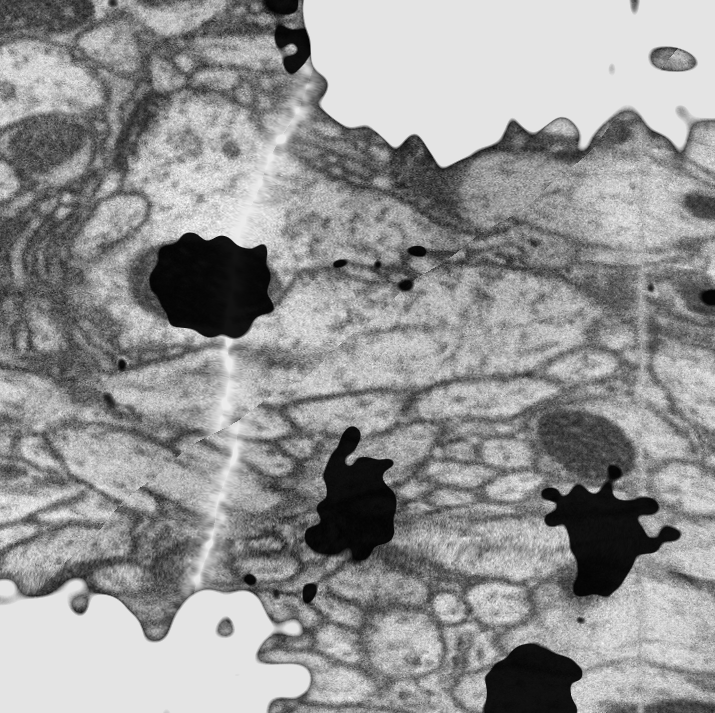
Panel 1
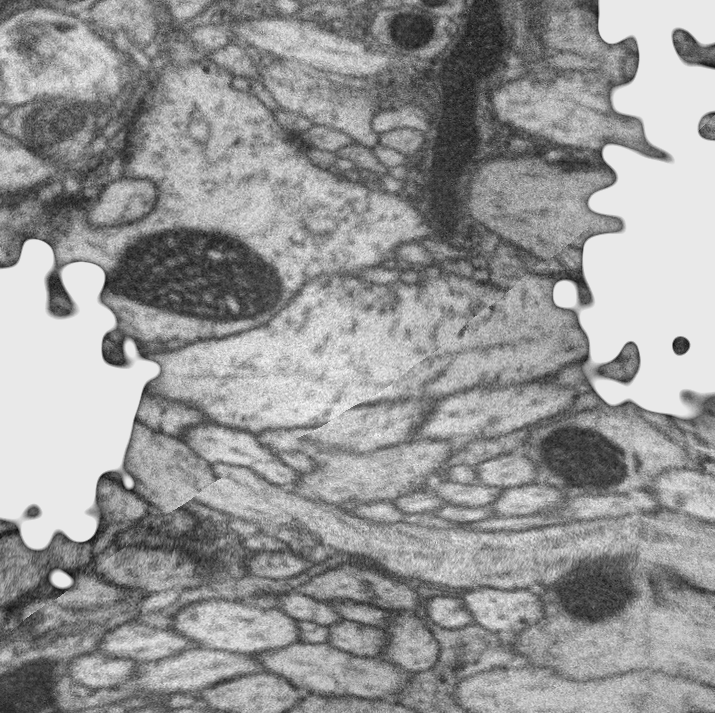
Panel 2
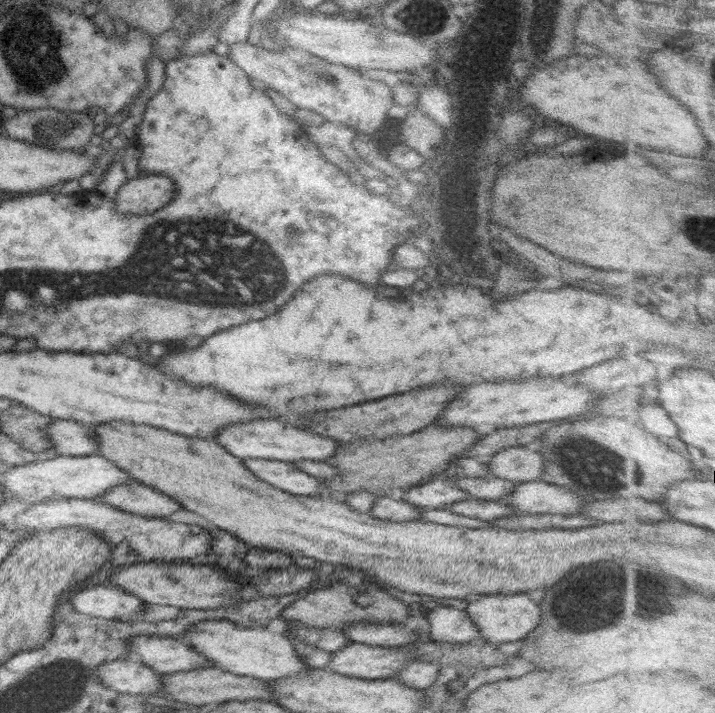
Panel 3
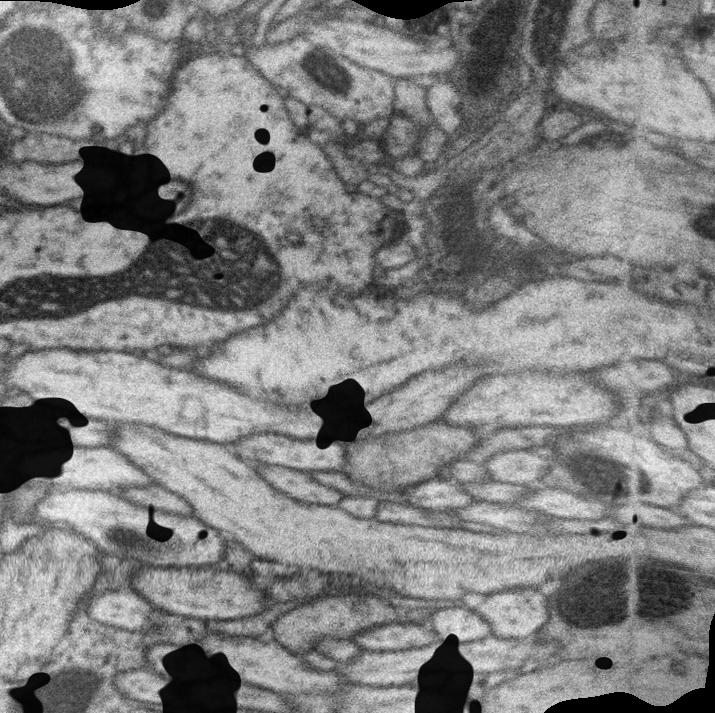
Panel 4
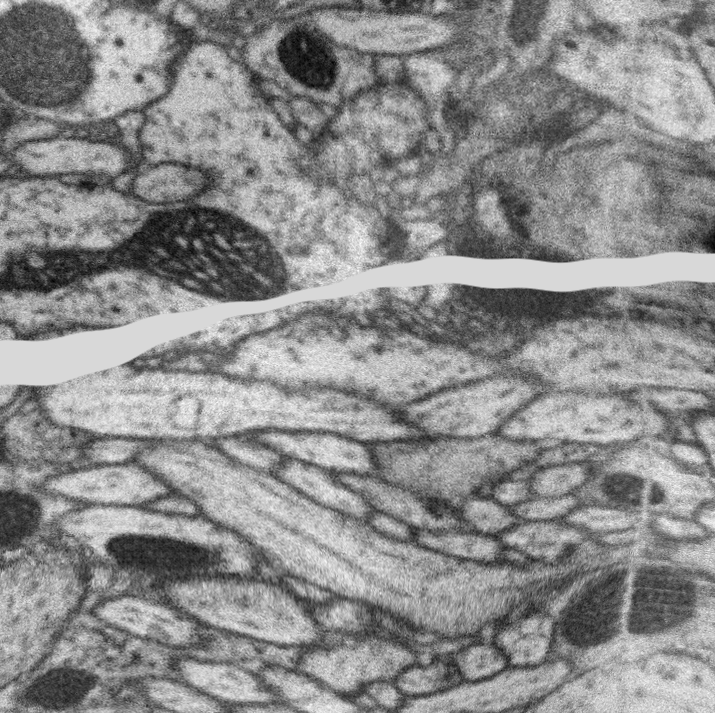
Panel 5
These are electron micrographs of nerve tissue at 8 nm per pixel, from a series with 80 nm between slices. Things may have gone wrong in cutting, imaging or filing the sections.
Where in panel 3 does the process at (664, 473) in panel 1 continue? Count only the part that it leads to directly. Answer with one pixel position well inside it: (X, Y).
(704, 503)

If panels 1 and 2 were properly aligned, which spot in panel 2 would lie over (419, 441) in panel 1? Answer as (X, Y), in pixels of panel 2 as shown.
(406, 463)

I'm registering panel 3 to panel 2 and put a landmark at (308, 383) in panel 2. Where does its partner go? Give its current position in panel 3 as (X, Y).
(329, 367)

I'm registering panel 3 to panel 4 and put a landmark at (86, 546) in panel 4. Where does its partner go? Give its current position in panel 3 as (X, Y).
(88, 548)

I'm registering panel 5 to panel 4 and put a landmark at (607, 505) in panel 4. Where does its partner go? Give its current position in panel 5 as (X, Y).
(618, 515)

